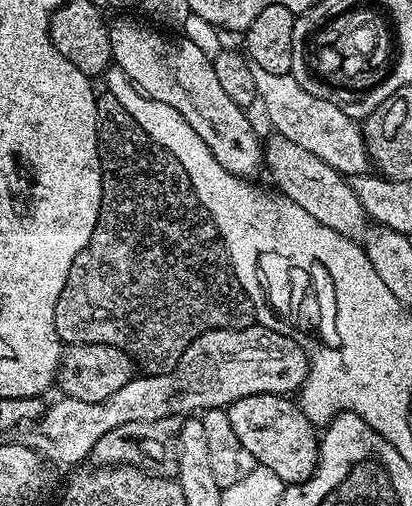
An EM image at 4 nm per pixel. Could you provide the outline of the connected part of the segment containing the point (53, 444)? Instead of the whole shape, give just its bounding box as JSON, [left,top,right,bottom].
[20,325,308,469]

